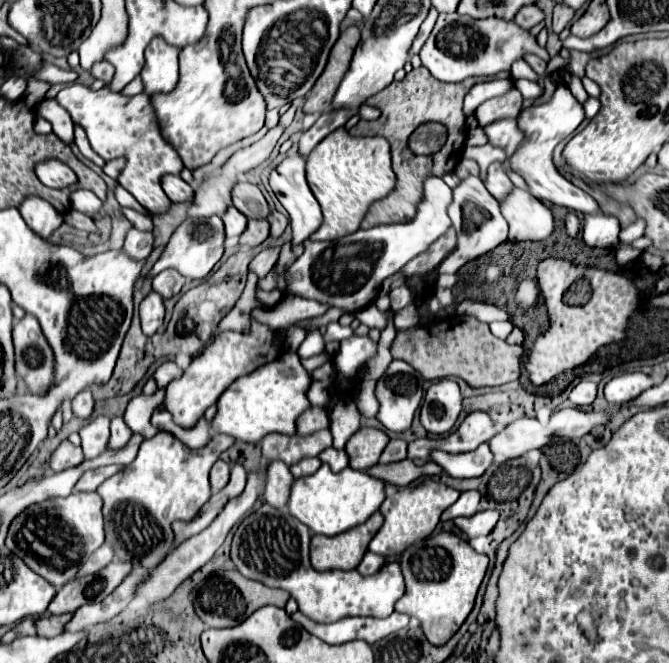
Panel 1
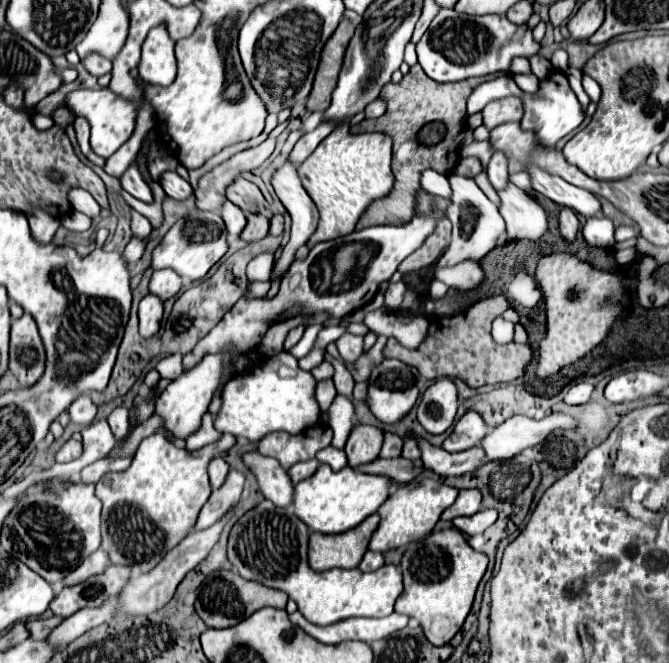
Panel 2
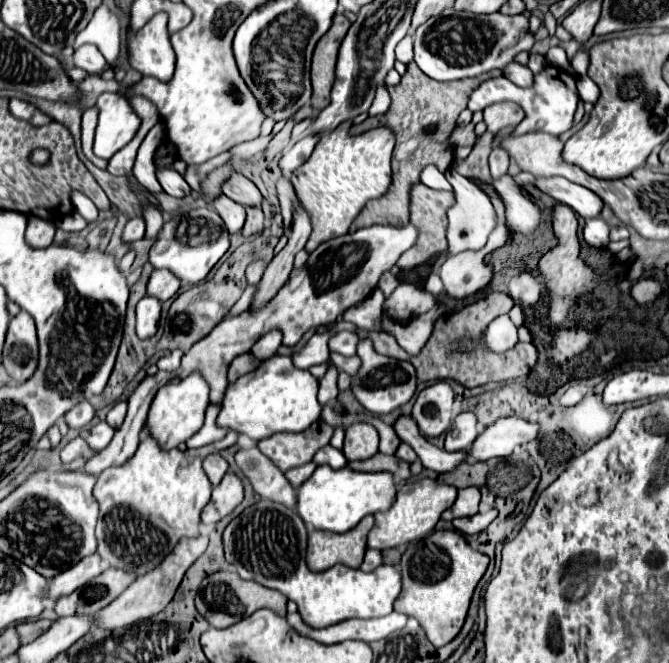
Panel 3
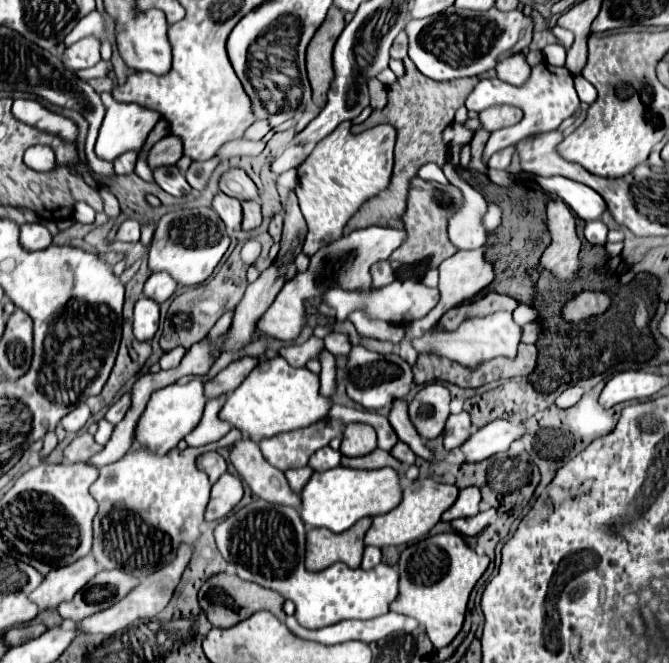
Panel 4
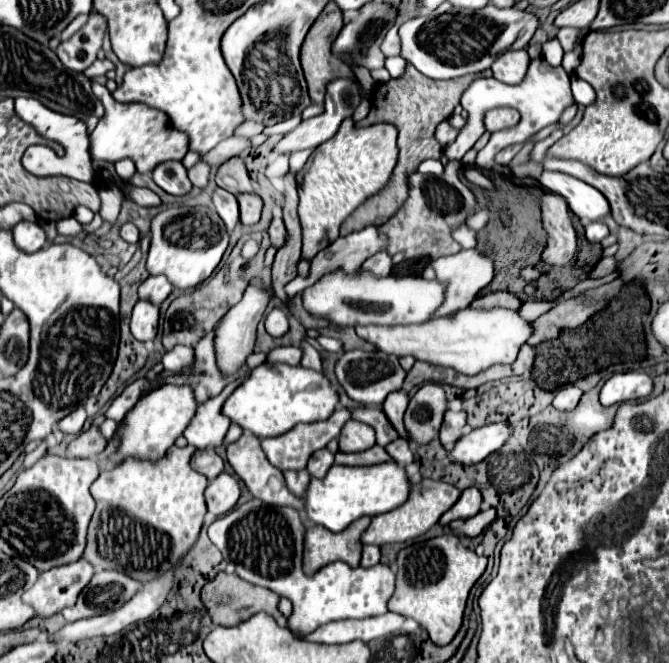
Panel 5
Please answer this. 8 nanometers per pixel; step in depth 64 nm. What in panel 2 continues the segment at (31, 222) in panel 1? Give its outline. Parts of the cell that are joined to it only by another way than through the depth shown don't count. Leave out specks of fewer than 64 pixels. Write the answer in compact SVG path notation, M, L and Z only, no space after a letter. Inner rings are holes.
M32 206L30 212L26 212L28 224L30 224L30 232L34 236L34 240L48 244L54 236L54 232L60 226L60 220L56 220L52 214L44 212L40 206Z

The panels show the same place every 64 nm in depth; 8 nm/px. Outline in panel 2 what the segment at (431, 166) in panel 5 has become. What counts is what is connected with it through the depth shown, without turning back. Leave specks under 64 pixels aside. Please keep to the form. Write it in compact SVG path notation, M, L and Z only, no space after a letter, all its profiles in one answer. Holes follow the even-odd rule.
M426 170L422 174L422 190L436 196L436 198L450 198L450 182L446 176L434 172L434 170Z

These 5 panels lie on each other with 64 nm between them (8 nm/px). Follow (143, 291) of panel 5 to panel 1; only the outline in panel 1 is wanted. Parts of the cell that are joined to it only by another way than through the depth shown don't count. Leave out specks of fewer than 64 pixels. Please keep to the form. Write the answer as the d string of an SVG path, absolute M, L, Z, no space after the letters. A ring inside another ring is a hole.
M164 270L152 280L152 290L158 292L162 298L172 298L182 290L184 282L186 278L176 270Z

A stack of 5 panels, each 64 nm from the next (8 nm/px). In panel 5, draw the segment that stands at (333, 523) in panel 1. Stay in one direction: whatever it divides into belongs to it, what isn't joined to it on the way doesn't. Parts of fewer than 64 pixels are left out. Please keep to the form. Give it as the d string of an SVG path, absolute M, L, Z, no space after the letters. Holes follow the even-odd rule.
M396 462L376 466L340 466L334 464L326 478L312 478L304 494L306 516L310 522L326 526L332 532L342 532L354 520L362 516L378 516L392 508L398 508L408 500L408 478Z

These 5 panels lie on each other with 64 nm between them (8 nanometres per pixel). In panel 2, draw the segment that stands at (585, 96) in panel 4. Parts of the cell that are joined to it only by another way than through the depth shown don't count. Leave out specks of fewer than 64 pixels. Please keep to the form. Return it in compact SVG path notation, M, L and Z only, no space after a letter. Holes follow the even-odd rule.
M584 74L584 78L582 78L582 86L584 86L584 90L586 90L586 94L590 96L592 102L598 102L598 100L600 100L600 86L598 86L596 80L592 80L590 76Z

